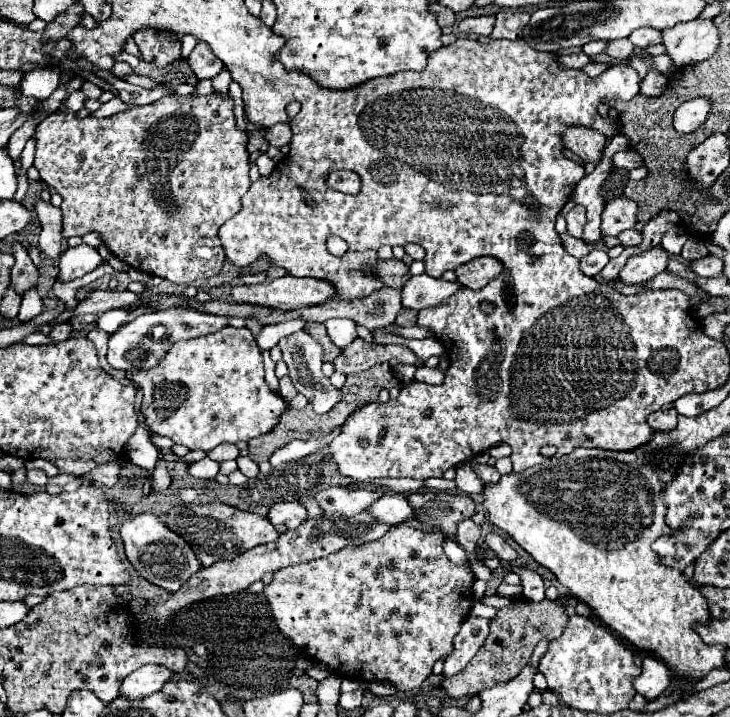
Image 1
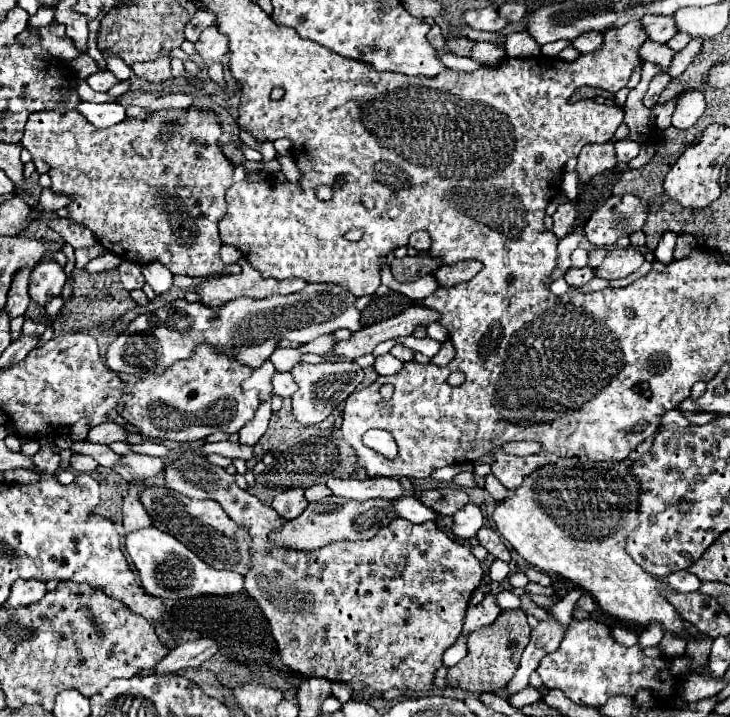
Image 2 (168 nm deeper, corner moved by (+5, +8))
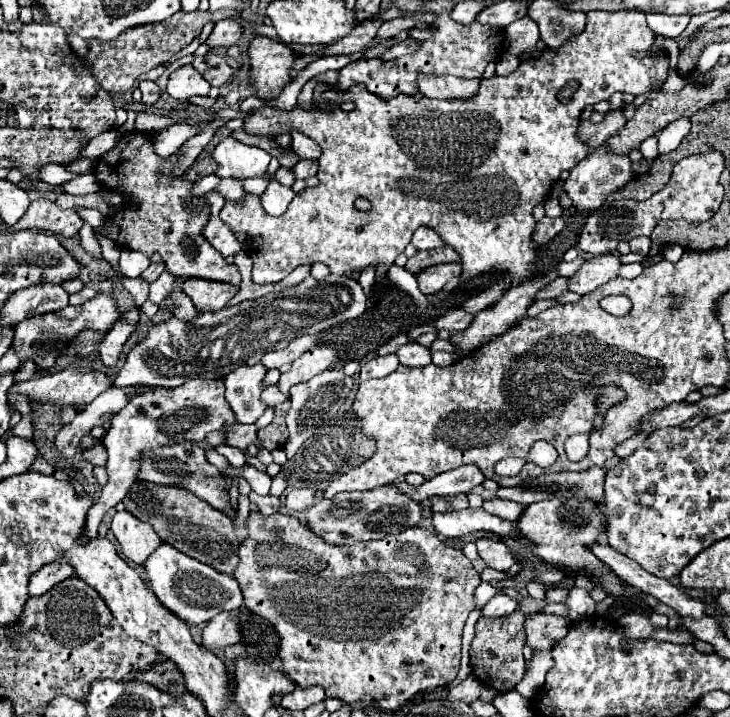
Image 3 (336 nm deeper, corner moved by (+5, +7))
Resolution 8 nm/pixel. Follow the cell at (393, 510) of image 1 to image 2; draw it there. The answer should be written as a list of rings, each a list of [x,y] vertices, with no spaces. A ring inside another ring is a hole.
[[[401,478],[401,488],[403,488],[403,494],[391,502],[393,510],[397,512],[397,516],[401,516],[405,520],[411,520],[411,522],[419,522],[419,524],[437,518],[437,514],[431,512],[431,508],[425,508],[417,500],[413,484],[411,484],[409,478]]]

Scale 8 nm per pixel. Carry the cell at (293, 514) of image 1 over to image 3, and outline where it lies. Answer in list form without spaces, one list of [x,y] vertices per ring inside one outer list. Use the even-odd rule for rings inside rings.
[[[293,489],[285,497],[285,507],[289,511],[303,511],[313,505],[313,499],[315,499],[313,489]]]

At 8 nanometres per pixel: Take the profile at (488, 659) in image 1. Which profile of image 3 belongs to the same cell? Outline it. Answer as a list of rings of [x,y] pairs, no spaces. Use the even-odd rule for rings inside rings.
[[[515,611],[507,617],[481,617],[475,629],[475,639],[471,643],[471,667],[473,675],[479,679],[481,685],[491,687],[499,693],[511,691],[517,681],[525,673],[525,657],[523,657],[523,645],[525,645],[525,613]]]

